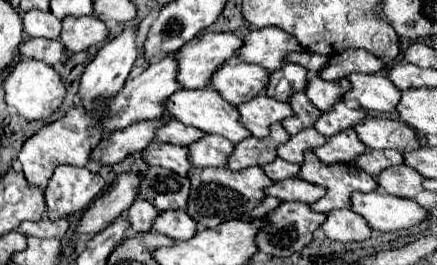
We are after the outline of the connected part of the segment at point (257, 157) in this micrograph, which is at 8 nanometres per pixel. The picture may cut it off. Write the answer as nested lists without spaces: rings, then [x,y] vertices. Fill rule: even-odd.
[[[281,124],[271,126],[271,134],[267,138],[249,136],[243,142],[235,144],[235,154],[231,154],[231,158],[227,160],[227,166],[235,172],[249,166],[263,166],[267,162],[273,162],[273,158],[277,156],[275,148],[287,142],[287,138],[289,134],[283,130]]]

